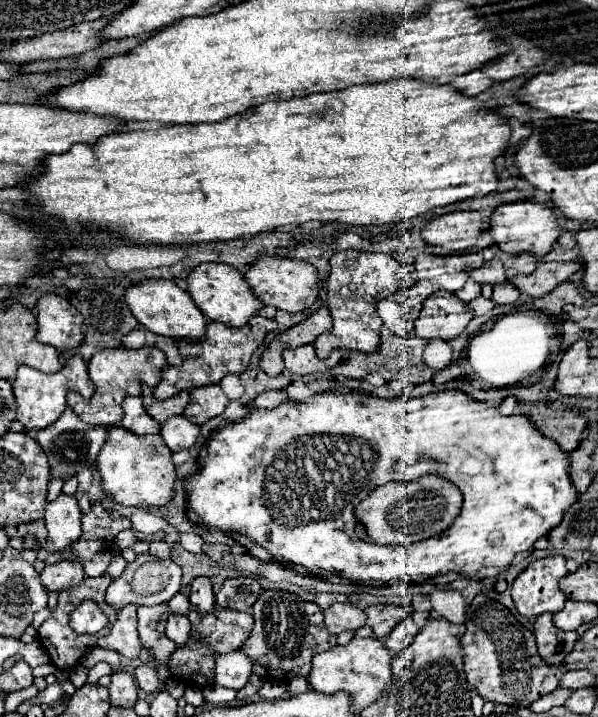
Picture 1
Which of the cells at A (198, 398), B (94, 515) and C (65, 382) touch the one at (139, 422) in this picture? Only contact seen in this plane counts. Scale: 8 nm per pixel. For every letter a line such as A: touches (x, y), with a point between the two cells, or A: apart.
A: apart
B: apart
C: apart

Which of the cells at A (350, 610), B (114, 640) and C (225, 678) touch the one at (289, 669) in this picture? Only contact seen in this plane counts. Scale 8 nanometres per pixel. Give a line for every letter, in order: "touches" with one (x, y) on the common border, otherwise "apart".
A: touches (325, 625)
B: apart
C: touches (249, 659)

